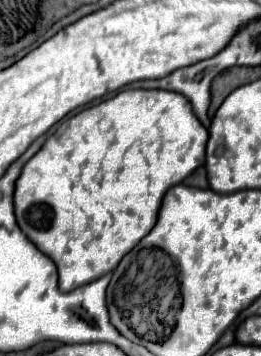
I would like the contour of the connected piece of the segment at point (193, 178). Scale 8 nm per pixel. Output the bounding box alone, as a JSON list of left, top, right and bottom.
[183,167,209,187]

